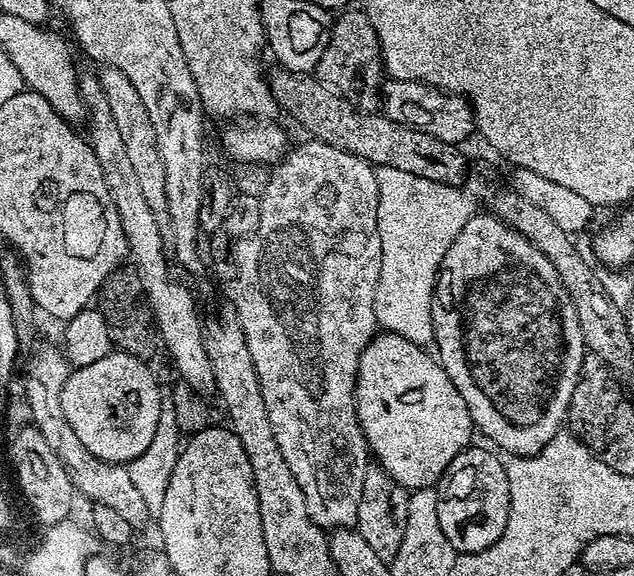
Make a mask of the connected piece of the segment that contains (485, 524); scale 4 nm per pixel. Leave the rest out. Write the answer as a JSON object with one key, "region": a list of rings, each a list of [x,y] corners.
{"region":[[[476,449],[466,450],[451,471],[447,479],[448,499],[445,502],[443,499],[440,513],[440,526],[445,536],[464,554],[478,554],[499,542],[512,519],[512,481],[508,479],[505,459],[500,459],[501,455],[491,449]]]}

